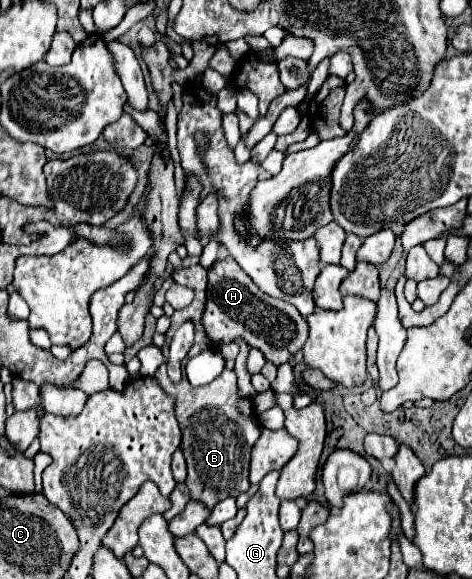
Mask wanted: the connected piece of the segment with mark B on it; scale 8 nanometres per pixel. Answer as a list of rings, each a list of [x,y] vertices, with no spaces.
[[[165,365],[155,373],[161,389],[175,401],[175,417],[183,431],[181,449],[187,461],[187,487],[193,501],[203,503],[213,509],[219,501],[227,497],[239,497],[239,493],[249,489],[249,453],[261,433],[255,421],[251,399],[239,397],[237,375],[225,371],[209,385],[193,387],[187,379],[181,383],[171,383]]]

